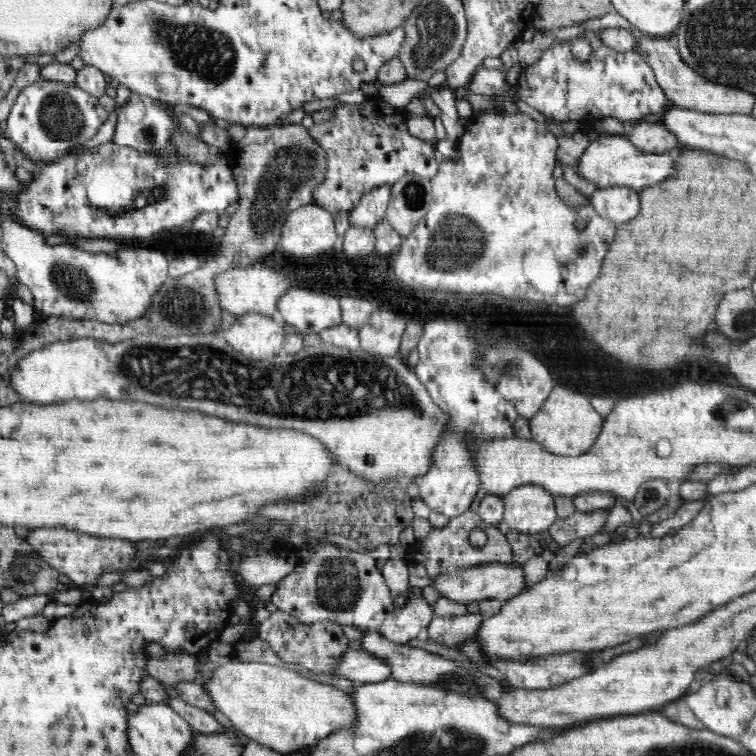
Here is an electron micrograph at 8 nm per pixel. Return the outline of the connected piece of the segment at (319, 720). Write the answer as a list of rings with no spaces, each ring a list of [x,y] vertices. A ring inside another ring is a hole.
[[[228,661],[214,667],[210,679],[198,672],[195,682],[203,686],[215,710],[227,716],[242,734],[284,755],[311,749],[340,727],[349,729],[358,723],[355,700],[347,693],[277,665]]]

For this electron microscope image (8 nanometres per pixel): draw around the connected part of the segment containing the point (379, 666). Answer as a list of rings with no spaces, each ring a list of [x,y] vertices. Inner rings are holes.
[[[350,649],[340,657],[335,674],[356,683],[373,683],[390,679],[391,668],[378,656]]]

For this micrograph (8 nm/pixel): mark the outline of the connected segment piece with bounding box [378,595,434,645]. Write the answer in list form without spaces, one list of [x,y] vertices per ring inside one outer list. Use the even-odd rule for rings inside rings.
[[[411,595],[403,607],[393,608],[378,632],[396,644],[405,645],[414,640],[422,628],[427,628],[433,617],[432,605],[424,597]]]

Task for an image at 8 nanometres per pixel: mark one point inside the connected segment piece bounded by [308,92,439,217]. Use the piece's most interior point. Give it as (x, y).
(367, 145)

